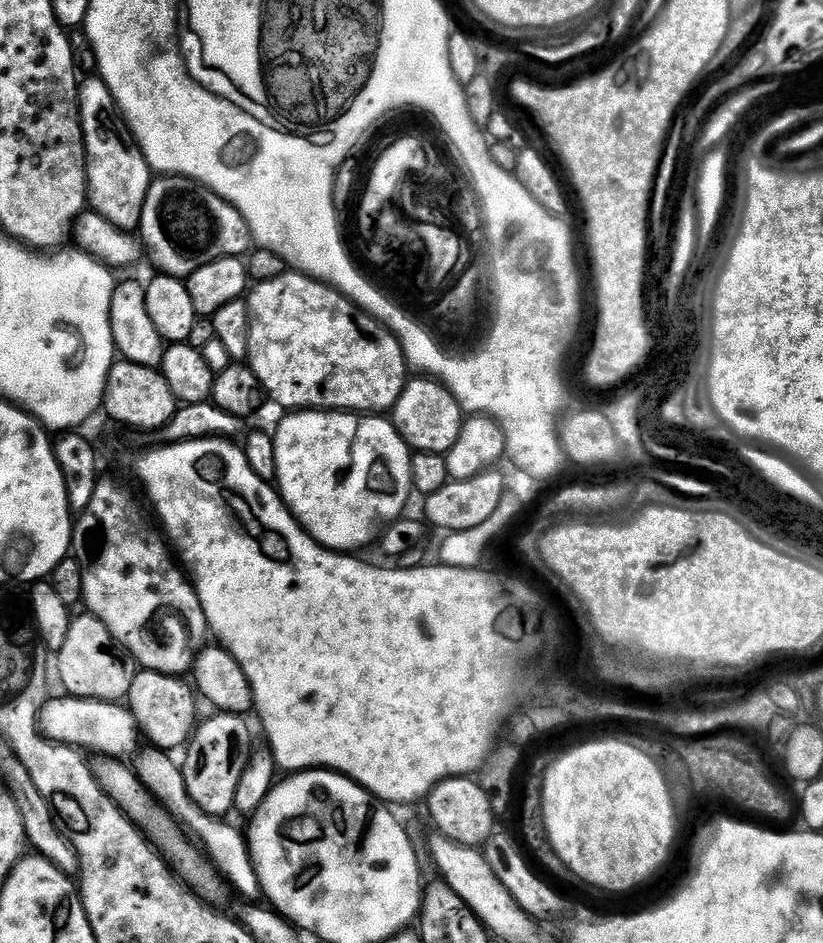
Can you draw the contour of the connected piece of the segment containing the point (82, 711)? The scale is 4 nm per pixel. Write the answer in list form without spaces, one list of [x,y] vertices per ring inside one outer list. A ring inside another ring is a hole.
[[[65,695],[63,699],[49,699],[48,705],[40,713],[40,726],[49,740],[85,753],[97,752],[95,755],[100,758],[132,758],[137,755],[140,740],[142,744],[142,733],[127,706],[120,702],[83,700],[70,695]]]

